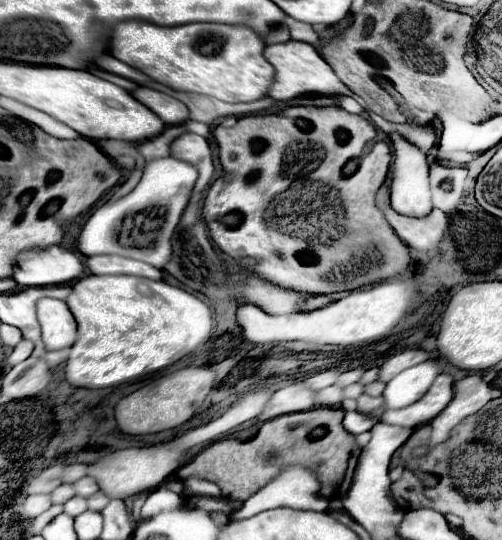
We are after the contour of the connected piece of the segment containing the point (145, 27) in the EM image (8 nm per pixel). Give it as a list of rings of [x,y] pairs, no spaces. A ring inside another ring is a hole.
[[[126,20],[114,26],[110,52],[172,90],[204,94],[222,102],[254,102],[268,94],[270,78],[274,78],[272,64],[262,54],[264,46],[264,40],[248,26],[194,22],[166,28],[144,20]]]

